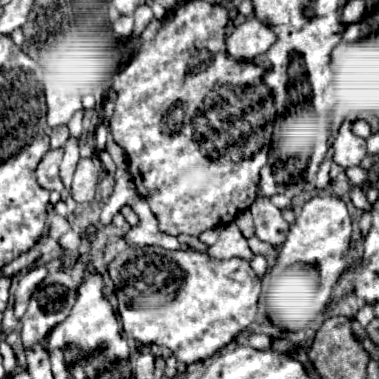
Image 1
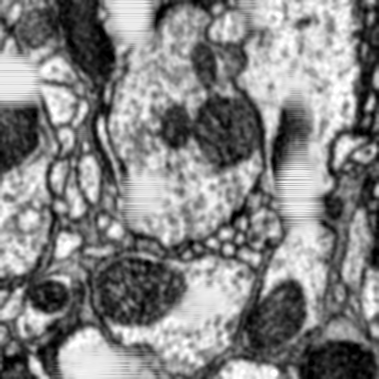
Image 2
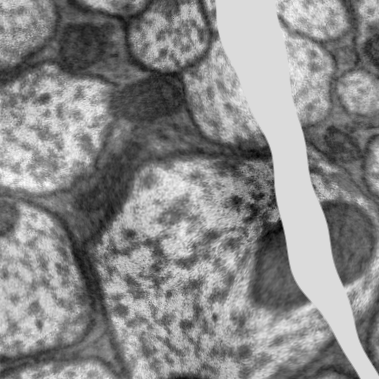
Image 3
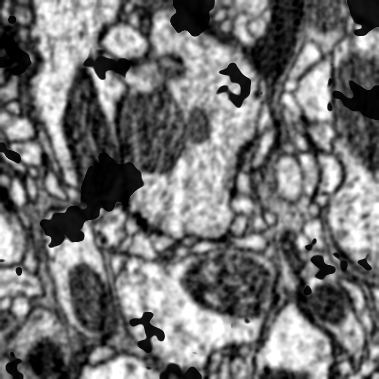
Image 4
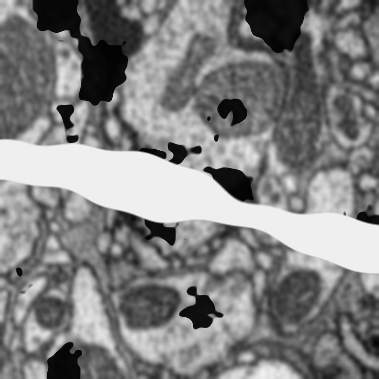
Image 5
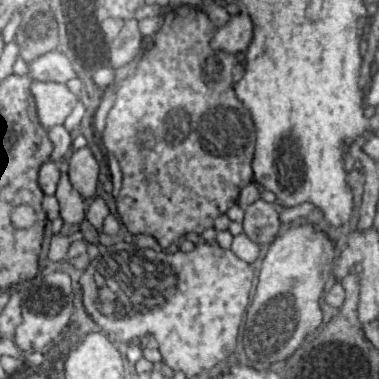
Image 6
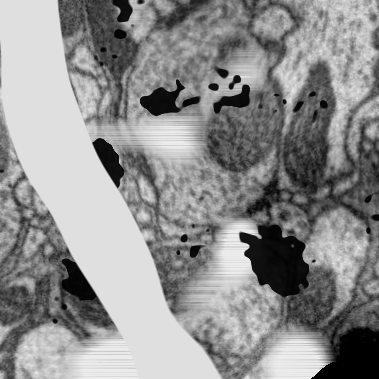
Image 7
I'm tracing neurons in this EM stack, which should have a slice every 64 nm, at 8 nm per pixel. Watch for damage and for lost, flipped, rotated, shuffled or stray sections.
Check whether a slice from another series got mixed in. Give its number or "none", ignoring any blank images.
3

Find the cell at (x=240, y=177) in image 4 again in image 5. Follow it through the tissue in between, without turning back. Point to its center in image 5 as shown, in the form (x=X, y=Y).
(x=103, y=244)

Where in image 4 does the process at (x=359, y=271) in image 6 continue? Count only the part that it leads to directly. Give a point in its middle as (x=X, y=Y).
(x=20, y=306)

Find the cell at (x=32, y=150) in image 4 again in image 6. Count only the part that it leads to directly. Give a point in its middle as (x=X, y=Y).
(x=378, y=151)

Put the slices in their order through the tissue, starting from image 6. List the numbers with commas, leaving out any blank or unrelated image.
6, 2, 7, 4, 1, 5

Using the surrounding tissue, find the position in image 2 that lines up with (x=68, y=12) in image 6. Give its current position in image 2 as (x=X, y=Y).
(x=64, y=14)

